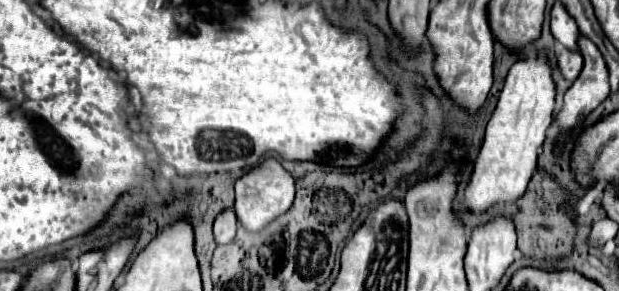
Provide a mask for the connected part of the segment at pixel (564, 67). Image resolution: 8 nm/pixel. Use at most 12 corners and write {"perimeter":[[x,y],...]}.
{"perimeter":[[561,49],[557,65],[561,75],[573,83],[583,69],[579,51]]}

